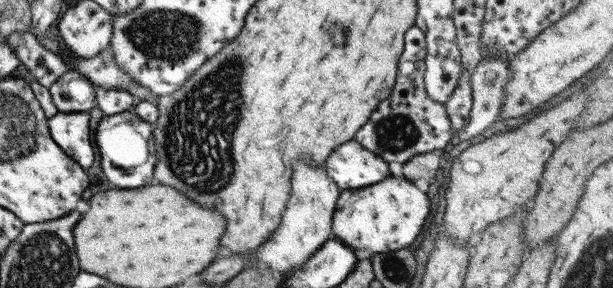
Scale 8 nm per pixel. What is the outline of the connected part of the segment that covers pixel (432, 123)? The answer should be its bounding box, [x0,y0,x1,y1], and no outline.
[353,25,453,164]

